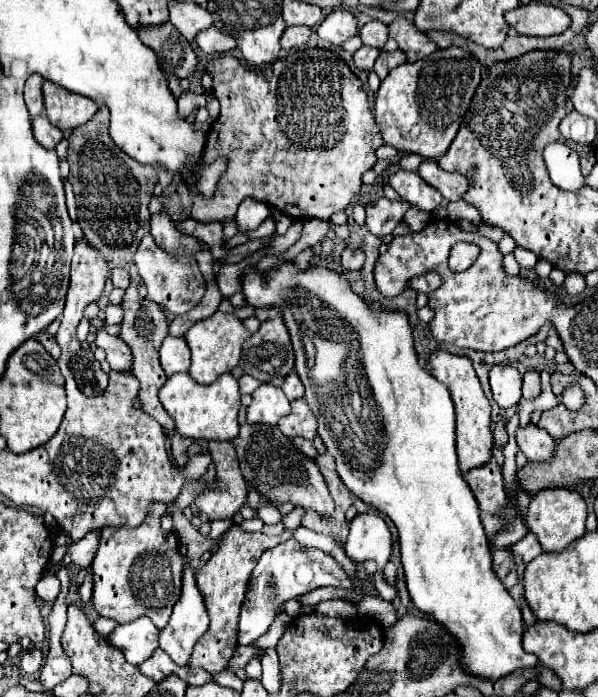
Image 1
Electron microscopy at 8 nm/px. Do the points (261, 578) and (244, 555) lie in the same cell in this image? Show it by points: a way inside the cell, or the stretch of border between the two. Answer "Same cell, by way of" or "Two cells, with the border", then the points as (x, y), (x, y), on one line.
Two cells, with the border (238, 646), (240, 611), (245, 601), (251, 574), (263, 552), (277, 547), (292, 537)

